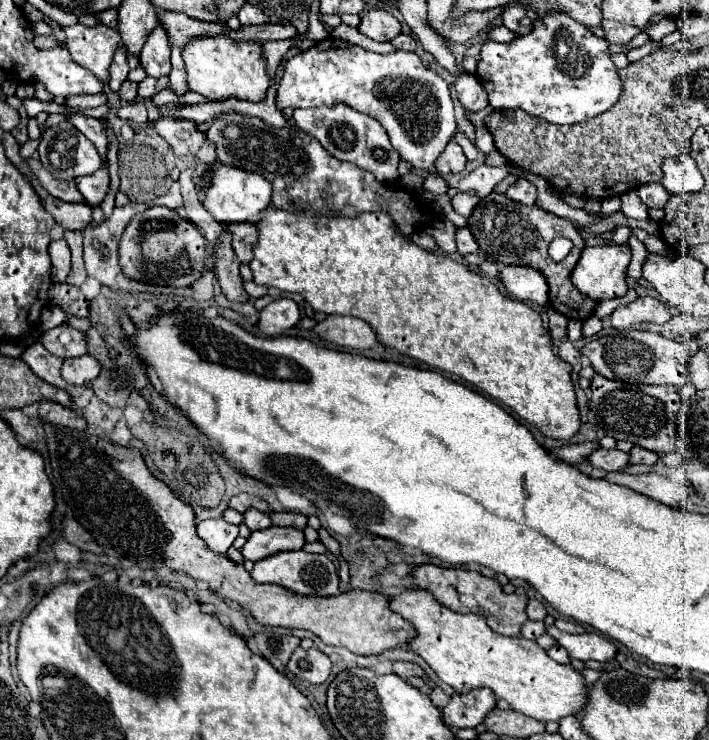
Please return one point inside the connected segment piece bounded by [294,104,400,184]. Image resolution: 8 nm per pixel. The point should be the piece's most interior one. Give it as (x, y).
(352, 137)

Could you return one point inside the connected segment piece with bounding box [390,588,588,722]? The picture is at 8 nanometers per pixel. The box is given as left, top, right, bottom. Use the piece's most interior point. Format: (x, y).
(462, 649)

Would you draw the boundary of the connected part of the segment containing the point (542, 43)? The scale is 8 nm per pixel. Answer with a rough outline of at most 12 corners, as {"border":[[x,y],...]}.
{"border":[[566,12],[482,46],[494,110],[574,124],[620,100],[608,42]]}

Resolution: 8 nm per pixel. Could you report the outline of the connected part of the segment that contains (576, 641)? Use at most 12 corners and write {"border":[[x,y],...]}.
{"border":[[546,626],[572,658],[608,662],[616,646],[594,632],[572,636]]}

